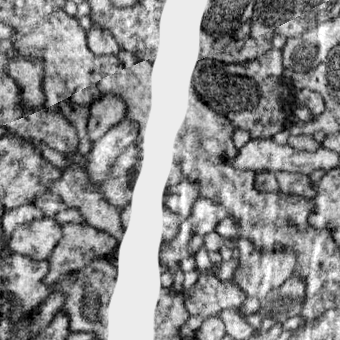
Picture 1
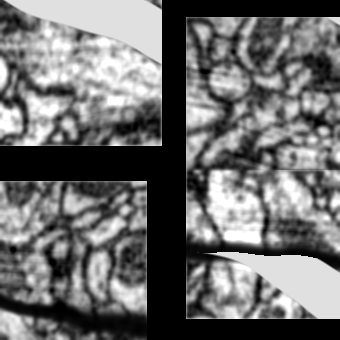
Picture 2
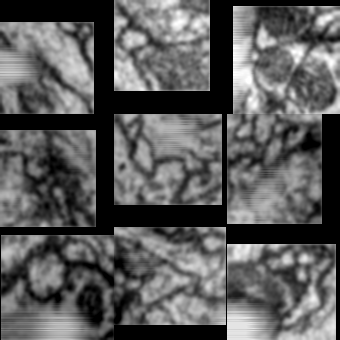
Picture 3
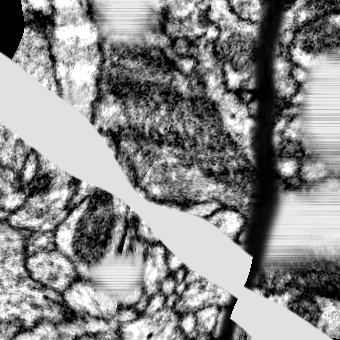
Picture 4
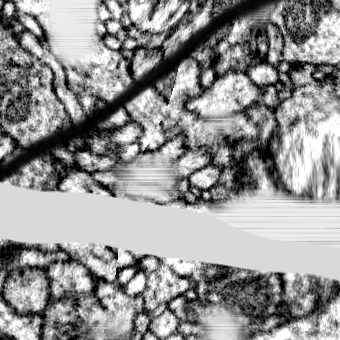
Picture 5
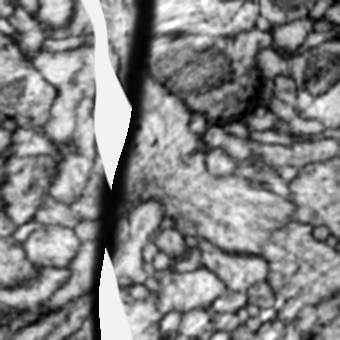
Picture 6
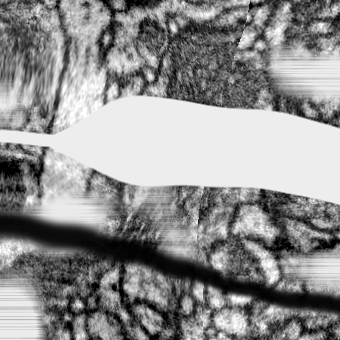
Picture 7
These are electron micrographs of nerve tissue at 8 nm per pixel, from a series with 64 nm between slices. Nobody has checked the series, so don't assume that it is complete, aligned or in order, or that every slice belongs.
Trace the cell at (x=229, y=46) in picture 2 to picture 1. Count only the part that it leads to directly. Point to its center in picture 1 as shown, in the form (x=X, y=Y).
(x=52, y=205)

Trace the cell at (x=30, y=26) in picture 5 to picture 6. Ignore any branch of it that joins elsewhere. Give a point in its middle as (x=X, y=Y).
(x=52, y=45)

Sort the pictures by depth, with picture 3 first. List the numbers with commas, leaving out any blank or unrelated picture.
3, 5, 1, 6, 2, 4, 7

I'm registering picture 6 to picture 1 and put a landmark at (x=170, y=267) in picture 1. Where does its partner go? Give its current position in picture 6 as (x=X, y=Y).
(x=131, y=266)

